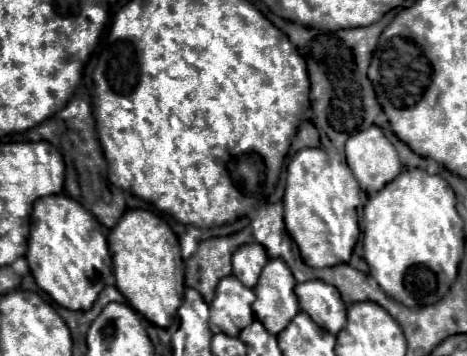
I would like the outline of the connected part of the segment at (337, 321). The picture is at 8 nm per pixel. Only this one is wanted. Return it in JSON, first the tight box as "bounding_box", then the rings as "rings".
{"bounding_box":[295,281,345,333],"rings":[[[305,281],[295,285],[301,311],[329,333],[339,333],[345,327],[345,303],[333,285],[323,281]]]}

